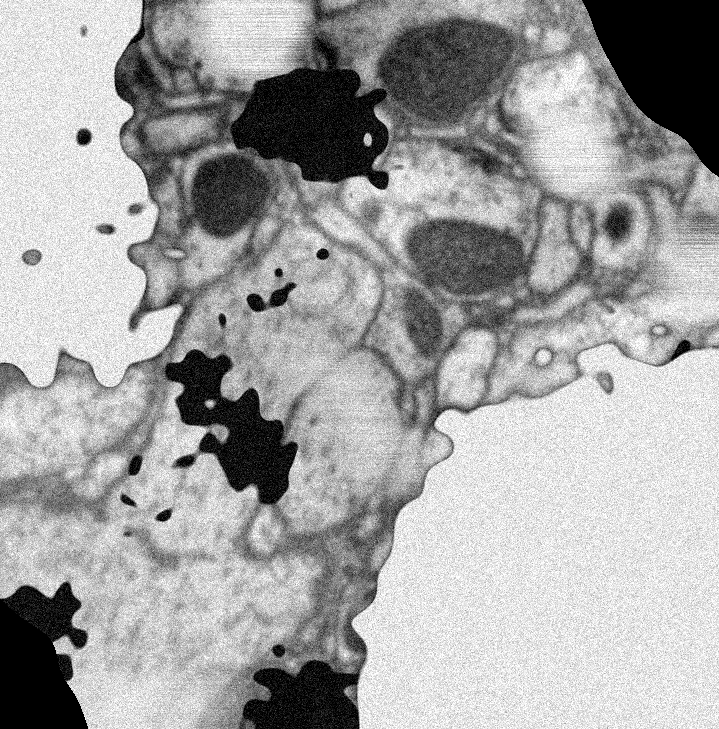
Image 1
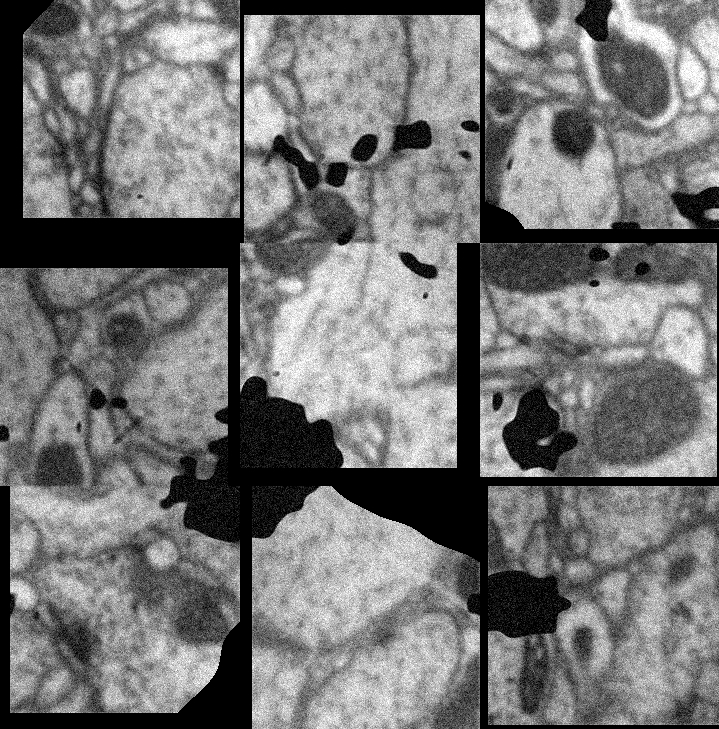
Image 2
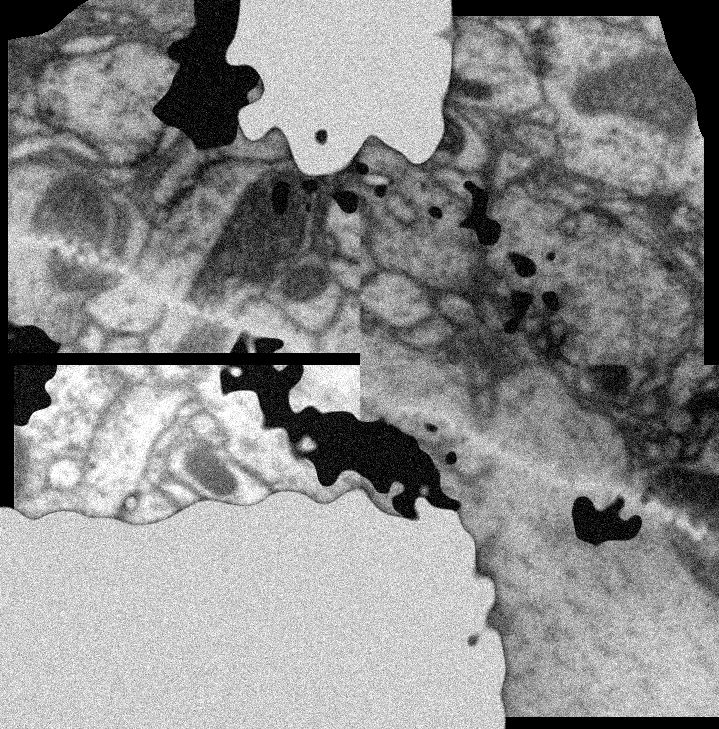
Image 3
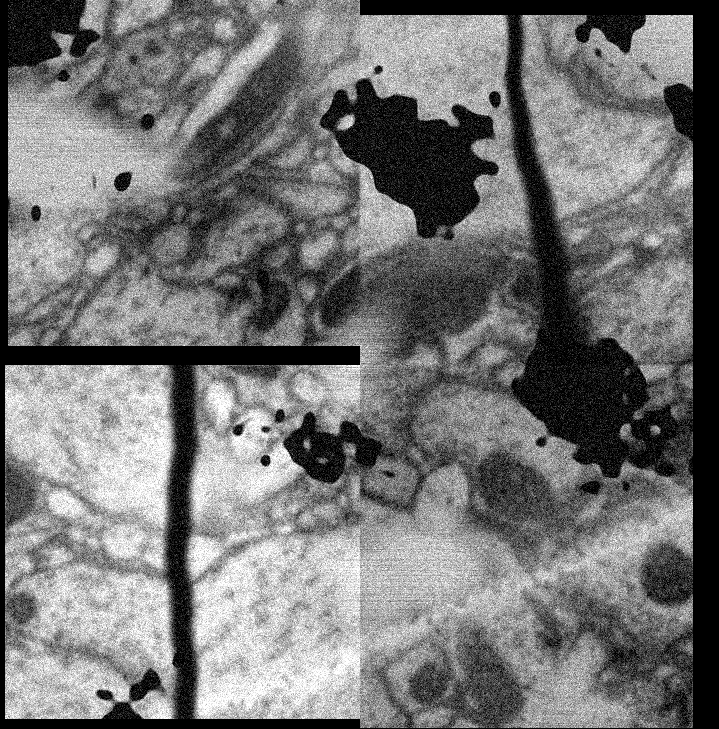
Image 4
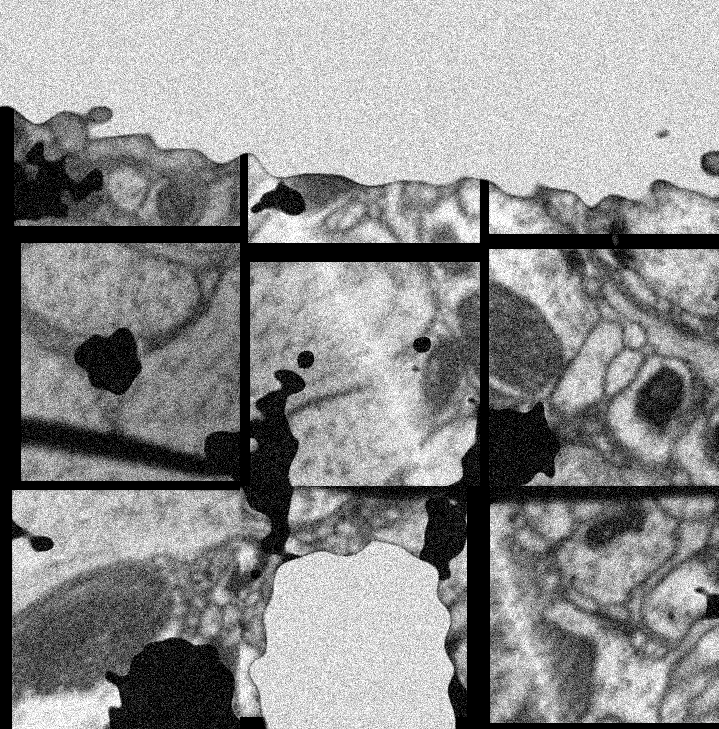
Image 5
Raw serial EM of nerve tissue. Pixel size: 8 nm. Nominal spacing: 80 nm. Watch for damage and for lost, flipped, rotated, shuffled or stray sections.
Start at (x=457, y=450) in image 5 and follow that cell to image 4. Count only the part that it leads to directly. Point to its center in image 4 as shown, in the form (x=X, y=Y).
(x=142, y=2)

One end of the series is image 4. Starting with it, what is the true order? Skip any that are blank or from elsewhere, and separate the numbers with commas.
4, 3, 2, 5, 1

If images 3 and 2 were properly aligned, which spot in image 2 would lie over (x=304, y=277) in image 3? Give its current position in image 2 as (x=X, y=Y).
(x=331, y=220)

